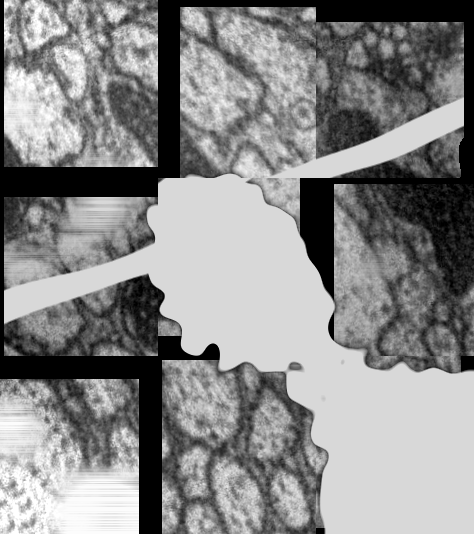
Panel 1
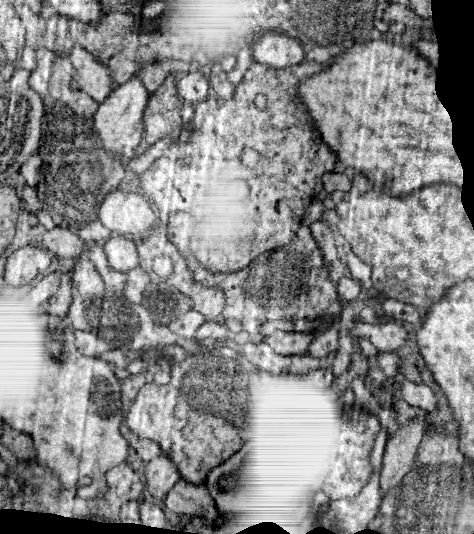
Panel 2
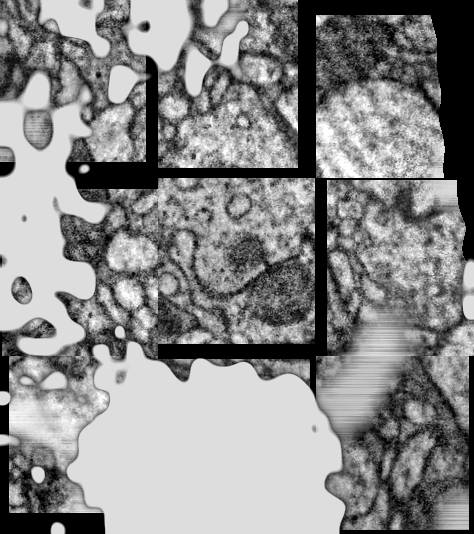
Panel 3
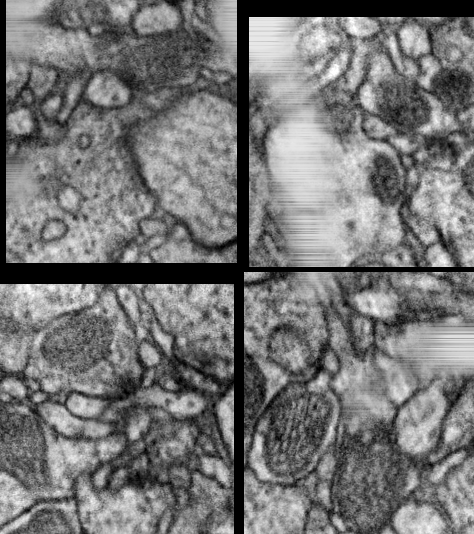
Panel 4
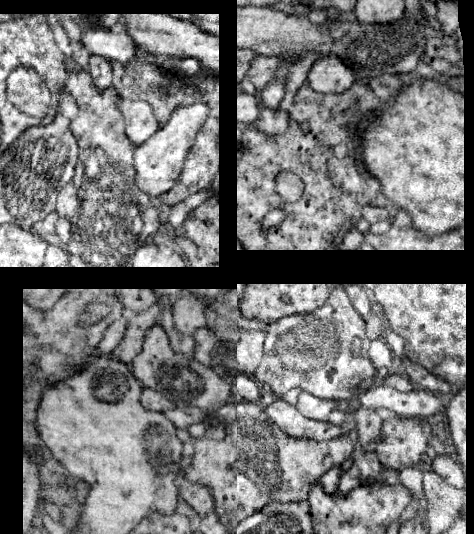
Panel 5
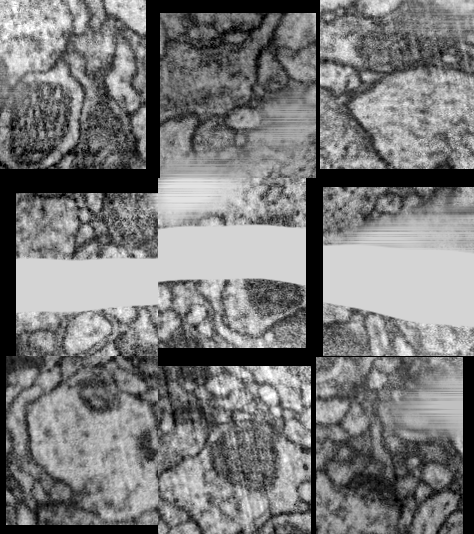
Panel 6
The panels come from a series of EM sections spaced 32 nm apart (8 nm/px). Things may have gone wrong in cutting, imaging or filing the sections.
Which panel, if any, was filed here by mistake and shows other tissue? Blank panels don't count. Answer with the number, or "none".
1

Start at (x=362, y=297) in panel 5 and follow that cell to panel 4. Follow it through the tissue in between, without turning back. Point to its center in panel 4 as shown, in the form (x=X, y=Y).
(x=127, y=297)

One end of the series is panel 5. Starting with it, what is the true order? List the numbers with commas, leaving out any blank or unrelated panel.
5, 4, 2, 3, 6

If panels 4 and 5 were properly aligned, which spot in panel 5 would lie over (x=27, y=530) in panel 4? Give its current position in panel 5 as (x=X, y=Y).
(x=258, y=531)

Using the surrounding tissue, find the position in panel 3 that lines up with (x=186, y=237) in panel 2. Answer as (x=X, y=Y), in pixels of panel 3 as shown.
(x=190, y=255)

